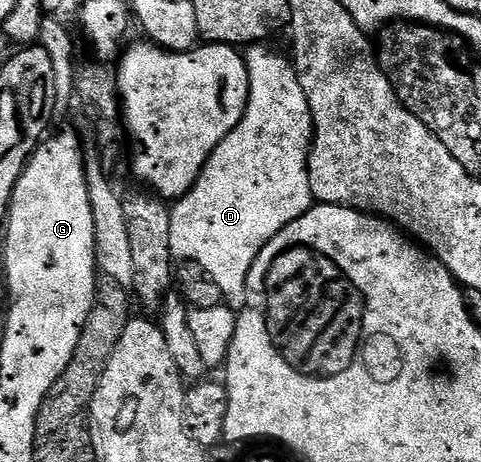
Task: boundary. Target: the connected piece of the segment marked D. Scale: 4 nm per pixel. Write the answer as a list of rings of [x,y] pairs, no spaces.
[[[249,45],[243,51],[245,64],[249,70],[249,104],[245,115],[223,137],[223,141],[213,150],[205,162],[201,176],[195,185],[172,204],[171,249],[174,260],[198,263],[215,277],[221,298],[228,306],[240,309],[245,306],[245,282],[251,273],[255,257],[291,221],[303,217],[315,200],[309,180],[309,148],[313,146],[313,114],[299,85],[296,66],[285,59],[269,45]]]

